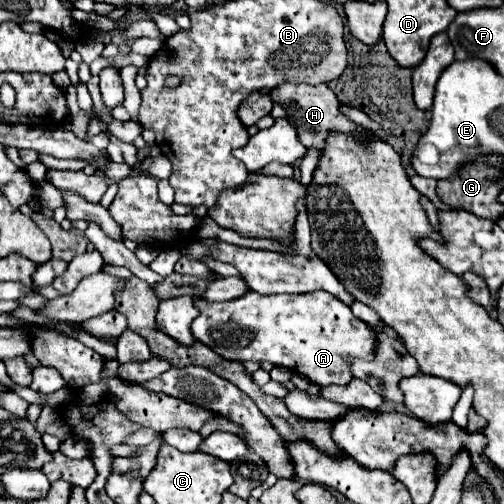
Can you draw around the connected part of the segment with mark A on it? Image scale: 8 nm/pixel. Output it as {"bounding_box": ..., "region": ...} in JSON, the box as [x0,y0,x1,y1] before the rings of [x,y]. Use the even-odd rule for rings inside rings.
{"bounding_box":[191,290,377,386],"region":[[[249,290],[241,298],[235,298],[229,302],[207,302],[207,300],[195,298],[195,306],[199,308],[201,314],[193,320],[191,332],[199,342],[219,352],[219,356],[227,360],[241,360],[241,362],[269,360],[275,366],[283,366],[295,374],[303,374],[305,378],[309,378],[313,384],[319,384],[319,386],[349,384],[353,380],[351,360],[371,358],[377,348],[375,330],[369,324],[355,318],[349,306],[345,306],[341,300],[337,300],[335,296],[323,290],[309,292],[309,294],[273,294],[273,296],[261,296]]]}

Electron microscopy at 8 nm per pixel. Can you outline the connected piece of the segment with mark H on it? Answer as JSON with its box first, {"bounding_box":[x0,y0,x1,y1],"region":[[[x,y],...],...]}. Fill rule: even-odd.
{"bounding_box":[271,84,357,152],"region":[[[281,84],[277,88],[271,90],[271,96],[275,100],[271,116],[273,118],[287,118],[291,120],[291,124],[297,128],[299,138],[303,140],[303,144],[307,148],[317,148],[319,152],[325,146],[325,138],[331,130],[339,130],[339,132],[357,132],[357,124],[351,122],[349,118],[345,118],[339,112],[341,102],[337,100],[337,96],[329,90],[327,84],[319,84],[319,86],[307,86],[307,84]]]}

